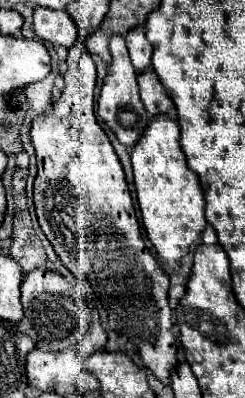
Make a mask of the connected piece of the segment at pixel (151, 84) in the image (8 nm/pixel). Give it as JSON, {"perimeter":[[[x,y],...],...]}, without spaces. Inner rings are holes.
{"perimeter":[[[147,68],[147,72],[139,74],[139,92],[141,92],[141,100],[147,108],[147,112],[151,116],[157,114],[169,114],[173,110],[173,100],[169,98],[169,94],[165,92],[165,88],[161,86],[159,78],[155,76],[153,68]]]}

